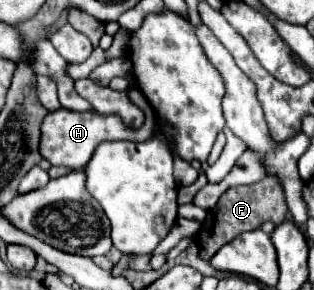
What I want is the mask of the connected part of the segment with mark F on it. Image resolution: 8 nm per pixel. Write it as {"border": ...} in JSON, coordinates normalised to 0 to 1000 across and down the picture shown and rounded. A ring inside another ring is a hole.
{"border":[[[857,603],[850,617],[806,631],[806,638],[736,645],[729,659],[717,659],[704,672],[691,714],[659,734],[659,755],[646,762],[640,797],[627,803],[640,886],[666,900],[717,838],[742,831],[755,810],[768,810],[780,797],[806,797],[806,790],[831,783],[831,769],[844,769],[844,762],[889,776],[914,755],[914,741],[920,741],[920,721],[908,700],[908,666],[901,666],[901,645],[882,610]]]}

